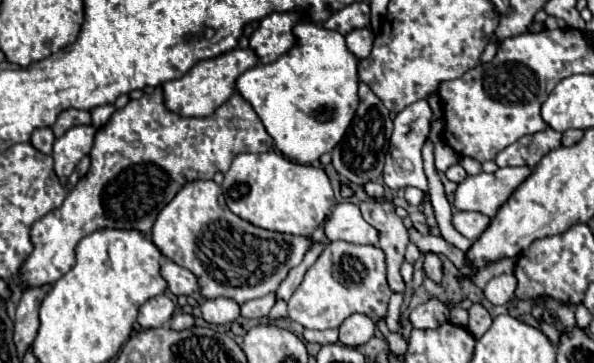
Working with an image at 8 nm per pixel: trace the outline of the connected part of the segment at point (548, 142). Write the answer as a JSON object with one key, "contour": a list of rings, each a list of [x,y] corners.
{"contour":[[[546,129],[534,135],[524,135],[522,139],[518,139],[516,143],[512,143],[510,147],[498,153],[496,165],[498,167],[510,167],[510,165],[534,167],[548,151],[560,147],[560,139],[562,139],[562,133],[554,129]]]}

